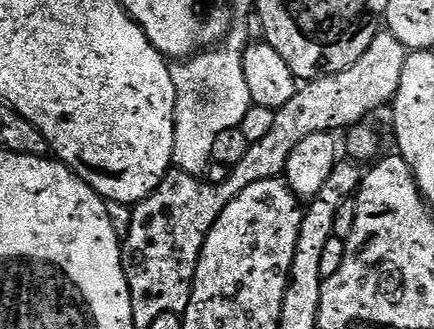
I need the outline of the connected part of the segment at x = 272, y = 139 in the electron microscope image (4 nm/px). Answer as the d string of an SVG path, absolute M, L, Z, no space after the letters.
M381 31L373 46L350 69L304 82L296 95L272 114L269 130L250 144L243 159L225 173L225 179L219 181L213 193L209 187L197 185L198 176L171 167L156 191L147 200L138 202L130 212L129 217L137 217L137 259L129 257L131 235L128 232L124 234L121 253L127 253L127 261L141 263L143 270L145 263L149 263L146 275L151 279L185 279L187 291L191 291L199 249L209 243L212 227L215 227L227 203L235 199L243 187L251 187L251 183L280 178L288 157L299 143L303 143L303 139L307 139L307 135L344 130L350 123L368 118L365 116L372 109L388 106L399 91L406 56L405 46L400 45L392 33Z

